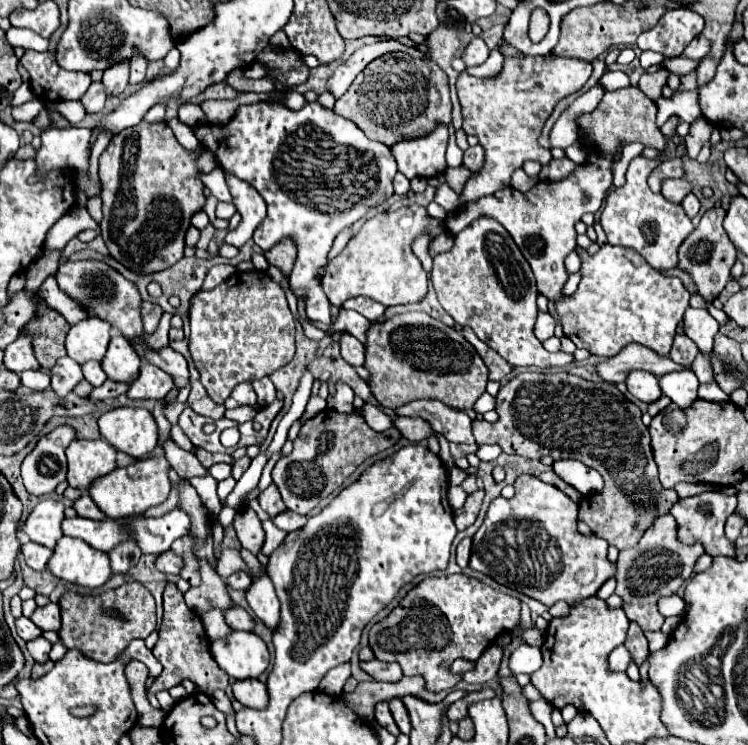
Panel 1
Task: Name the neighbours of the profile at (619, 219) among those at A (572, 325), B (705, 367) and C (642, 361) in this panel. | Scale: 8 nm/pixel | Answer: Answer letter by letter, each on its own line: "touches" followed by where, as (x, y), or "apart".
A: touches (637, 252)
B: apart
C: apart

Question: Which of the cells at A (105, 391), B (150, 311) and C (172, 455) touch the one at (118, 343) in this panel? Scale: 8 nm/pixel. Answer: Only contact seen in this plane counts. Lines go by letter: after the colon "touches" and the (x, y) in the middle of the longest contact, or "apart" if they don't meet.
A: touches (118, 381)
B: apart
C: apart

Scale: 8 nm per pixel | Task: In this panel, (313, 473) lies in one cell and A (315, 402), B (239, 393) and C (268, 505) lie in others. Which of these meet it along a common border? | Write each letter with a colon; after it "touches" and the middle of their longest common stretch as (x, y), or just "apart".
A: touches (315, 414)
B: apart
C: touches (280, 494)

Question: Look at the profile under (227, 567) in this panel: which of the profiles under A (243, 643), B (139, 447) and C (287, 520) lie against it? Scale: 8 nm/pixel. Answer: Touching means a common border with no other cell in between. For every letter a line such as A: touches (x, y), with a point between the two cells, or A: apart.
A: apart
B: apart
C: apart

